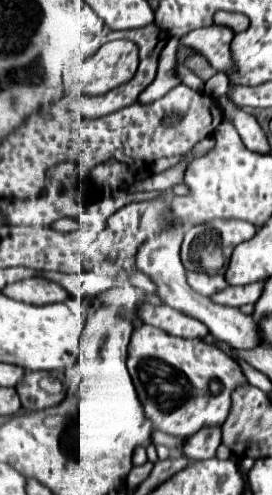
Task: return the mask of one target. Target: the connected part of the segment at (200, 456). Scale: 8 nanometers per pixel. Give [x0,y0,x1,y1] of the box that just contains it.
[182,428,220,460]

